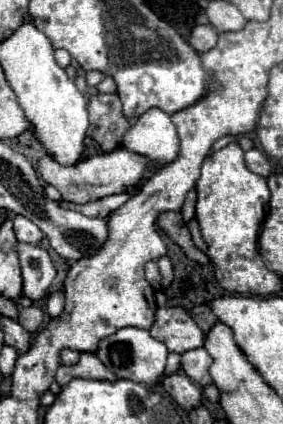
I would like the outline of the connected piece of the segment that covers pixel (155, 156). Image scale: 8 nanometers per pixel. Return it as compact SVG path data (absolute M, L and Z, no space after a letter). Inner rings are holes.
M148 109L140 115L126 131L122 145L150 161L144 171L144 179L150 179L158 169L174 163L180 155L178 131L170 115L162 109Z

